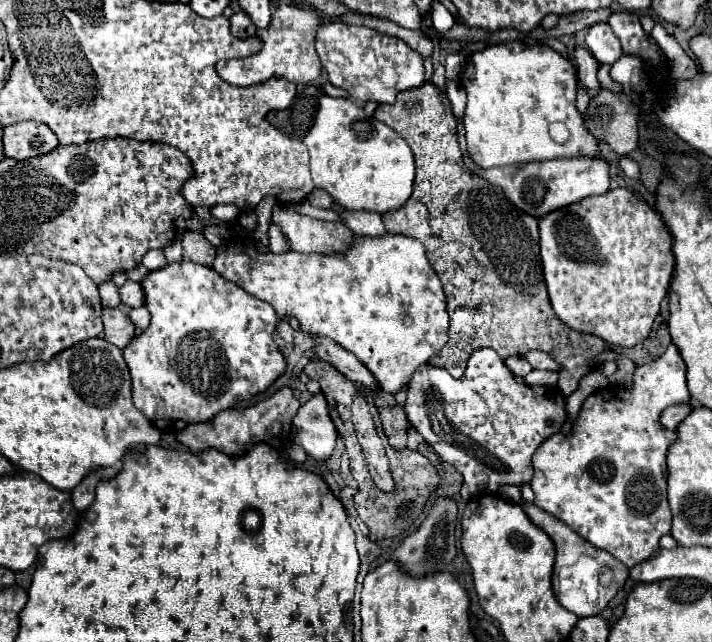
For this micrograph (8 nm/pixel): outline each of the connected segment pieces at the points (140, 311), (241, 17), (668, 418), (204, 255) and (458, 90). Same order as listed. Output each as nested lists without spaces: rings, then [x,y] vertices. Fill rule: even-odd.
[[[145,306],[131,310],[129,318],[133,320],[133,324],[135,324],[139,330],[145,330],[145,328],[149,326],[149,320],[151,320],[151,316],[149,316],[149,310],[147,310]]]
[[[235,12],[231,16],[231,32],[237,38],[251,38],[255,36],[255,24],[251,22],[251,18],[245,12]]]
[[[683,404],[683,406],[673,406],[673,408],[665,408],[665,412],[661,414],[661,424],[665,426],[665,428],[671,428],[671,430],[675,430],[677,428],[677,424],[689,414],[689,404]]]
[[[187,230],[183,234],[181,244],[183,244],[183,260],[205,264],[205,266],[213,264],[213,260],[215,260],[215,248],[203,238],[201,232]]]
[[[447,80],[445,82],[445,94],[447,94],[449,102],[451,102],[451,108],[453,108],[455,118],[463,116],[463,112],[465,112],[465,90],[457,82]]]

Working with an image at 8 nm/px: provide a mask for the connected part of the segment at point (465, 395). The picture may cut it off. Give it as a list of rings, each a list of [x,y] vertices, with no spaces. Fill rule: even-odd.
[[[491,348],[475,350],[459,380],[443,368],[423,364],[407,384],[405,414],[443,462],[463,474],[463,500],[497,492],[501,484],[521,486],[529,482],[533,452],[543,440],[557,434],[567,418],[565,396],[559,388],[519,384]],[[489,384],[495,384],[495,390]]]

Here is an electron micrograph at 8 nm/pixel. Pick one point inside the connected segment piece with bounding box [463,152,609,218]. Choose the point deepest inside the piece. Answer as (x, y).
(539, 188)

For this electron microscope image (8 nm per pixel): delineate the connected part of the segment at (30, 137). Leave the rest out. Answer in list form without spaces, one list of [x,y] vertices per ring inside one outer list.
[[[17,122],[5,128],[3,134],[5,156],[13,160],[27,160],[39,154],[49,154],[59,146],[53,130],[37,122]]]

